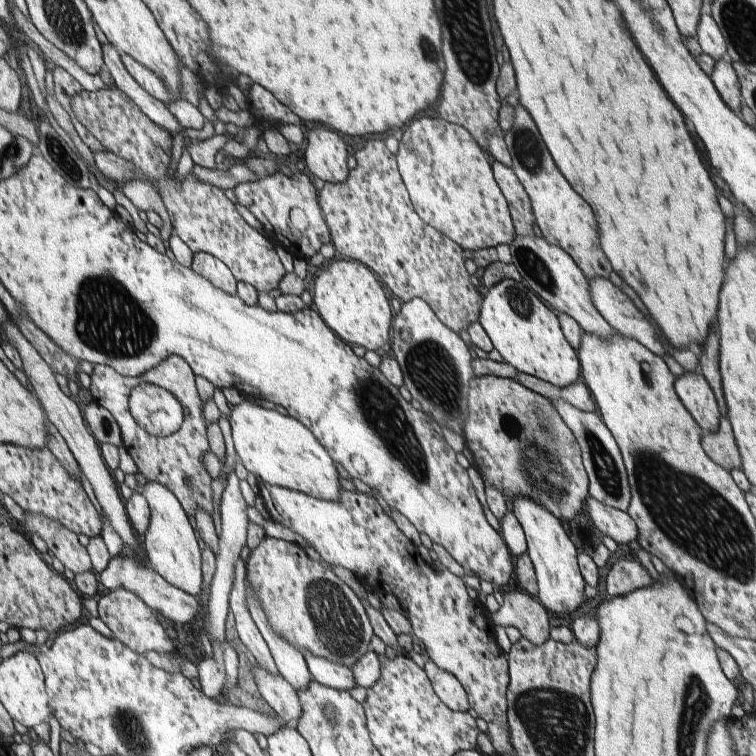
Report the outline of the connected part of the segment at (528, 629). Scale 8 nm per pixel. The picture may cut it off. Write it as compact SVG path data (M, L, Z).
M517 589L506 594L504 593L504 603L496 614L491 614L491 618L495 622L495 626L515 626L522 636L534 644L543 645L551 636L550 614L548 610L535 597L529 595L524 590Z

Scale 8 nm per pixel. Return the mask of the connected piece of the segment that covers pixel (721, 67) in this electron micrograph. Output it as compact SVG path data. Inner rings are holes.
M729 58L715 62L715 67L711 76L716 90L720 93L726 106L729 106L736 114L740 114L743 99L741 86Z

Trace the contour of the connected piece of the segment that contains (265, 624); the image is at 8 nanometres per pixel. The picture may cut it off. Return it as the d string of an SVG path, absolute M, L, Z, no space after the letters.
M246 585L246 600L251 617L254 619L260 634L264 637L271 655L277 664L279 674L297 691L305 689L313 679L307 667L305 656L286 639L280 638L266 618L258 599Z

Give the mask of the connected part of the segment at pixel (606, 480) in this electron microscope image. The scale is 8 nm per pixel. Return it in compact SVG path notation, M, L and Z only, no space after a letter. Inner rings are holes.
M550 399L550 402L553 403L554 408L563 416L570 430L576 435L577 441L581 445L581 457L584 459L585 469L588 471L590 477L590 497L594 497L598 502L603 502L608 506L627 512L631 501L631 486L629 485L620 447L610 430L608 430L608 427L604 424L604 421L600 418L598 413L587 413L578 410L566 401L554 401Z

